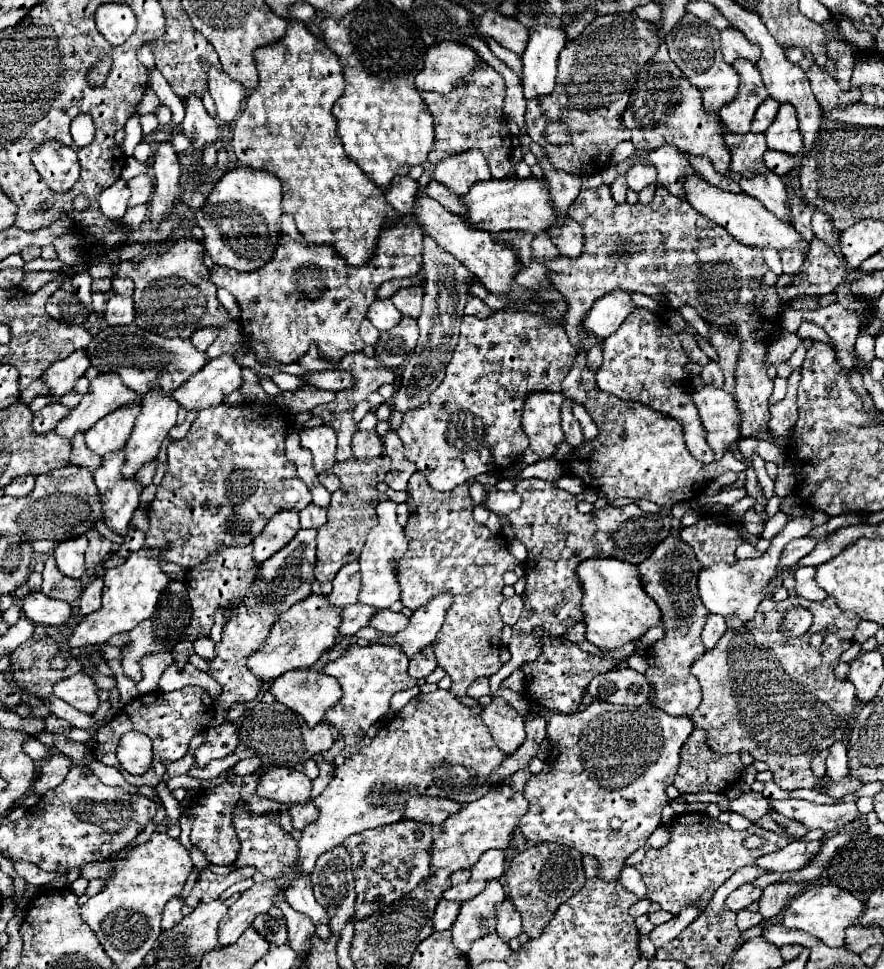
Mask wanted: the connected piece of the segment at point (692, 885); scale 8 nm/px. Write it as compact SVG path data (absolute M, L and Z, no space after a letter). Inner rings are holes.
M684 813L680 817L674 817L670 829L670 843L662 849L648 849L646 857L636 865L636 869L648 887L648 899L660 903L660 907L670 911L672 915L678 915L684 905L700 907L700 911L706 909L714 891L740 867L754 865L758 857L780 851L790 843L790 837L760 829L756 825L744 831L734 831L730 829L730 825L708 817L706 813ZM756 833L764 839L764 845L758 849L746 849L744 839Z

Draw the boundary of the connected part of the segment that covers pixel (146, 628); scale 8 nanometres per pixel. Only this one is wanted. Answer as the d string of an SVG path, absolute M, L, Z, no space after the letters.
M170 579L168 587L164 589L164 593L160 593L160 601L156 605L156 613L142 621L136 629L132 629L128 635L132 639L130 647L122 649L122 669L126 673L126 677L130 677L132 681L140 681L142 679L142 667L140 667L140 657L150 655L150 653L162 653L162 651L172 651L174 645L180 641L180 633L184 633L184 629L188 627L190 621L190 601L188 601L188 591L186 591L186 583L184 581L176 581Z

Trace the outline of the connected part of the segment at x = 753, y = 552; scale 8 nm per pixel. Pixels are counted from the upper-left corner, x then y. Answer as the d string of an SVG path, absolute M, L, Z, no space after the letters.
M742 543L736 551L736 557L738 559L754 559L754 557L762 557L764 551L758 551L756 547L752 547L750 543Z

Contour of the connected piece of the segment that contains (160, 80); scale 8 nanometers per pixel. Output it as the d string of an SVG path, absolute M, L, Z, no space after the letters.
M156 69L148 71L148 87L154 89L154 93L163 105L172 109L172 123L174 123L174 127L180 127L180 123L184 119L183 99L170 89L168 81Z

